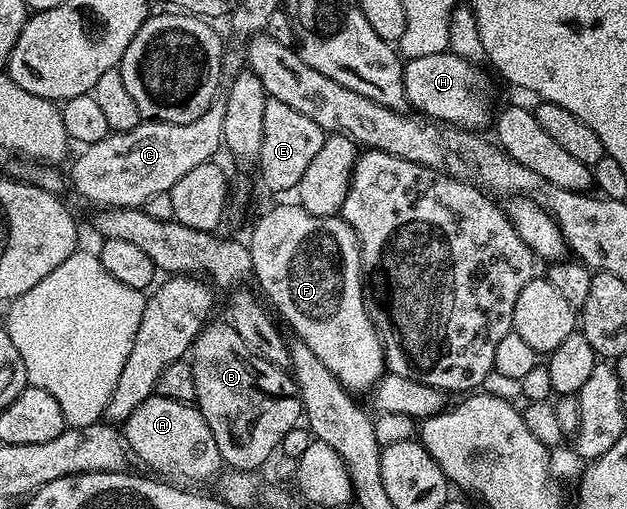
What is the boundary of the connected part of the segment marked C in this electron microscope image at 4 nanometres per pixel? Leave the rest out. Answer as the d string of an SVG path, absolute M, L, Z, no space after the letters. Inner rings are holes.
M221 92L213 104L197 120L189 124L169 124L153 120L140 121L137 128L123 133L111 132L97 143L86 145L81 150L70 174L69 182L83 198L98 207L133 207L138 209L155 195L170 193L170 190L190 169L212 161L221 150L226 93Z

